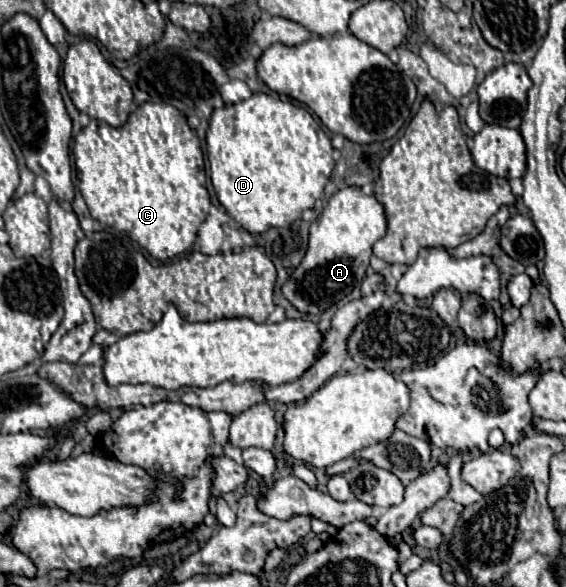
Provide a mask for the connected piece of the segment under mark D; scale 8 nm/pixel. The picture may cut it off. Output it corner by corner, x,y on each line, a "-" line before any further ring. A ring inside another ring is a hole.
258,92
248,100
214,110
208,122
206,152
210,160
212,186
220,204
226,208
228,216
250,234
264,232
272,226
288,228
296,222
304,210
314,208
314,202
322,196
334,170
334,148
320,122
306,108
291,101
282,102
275,93

